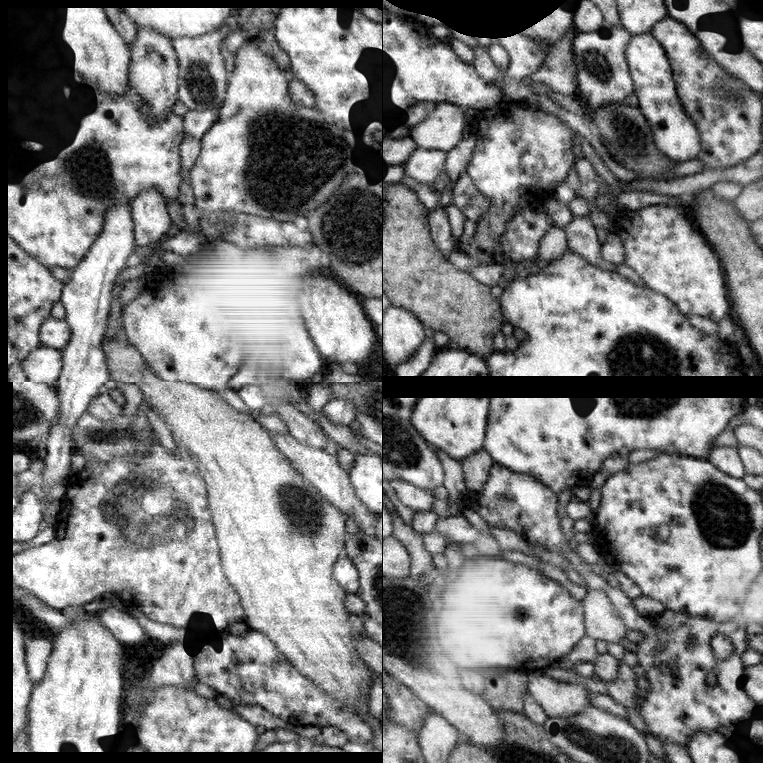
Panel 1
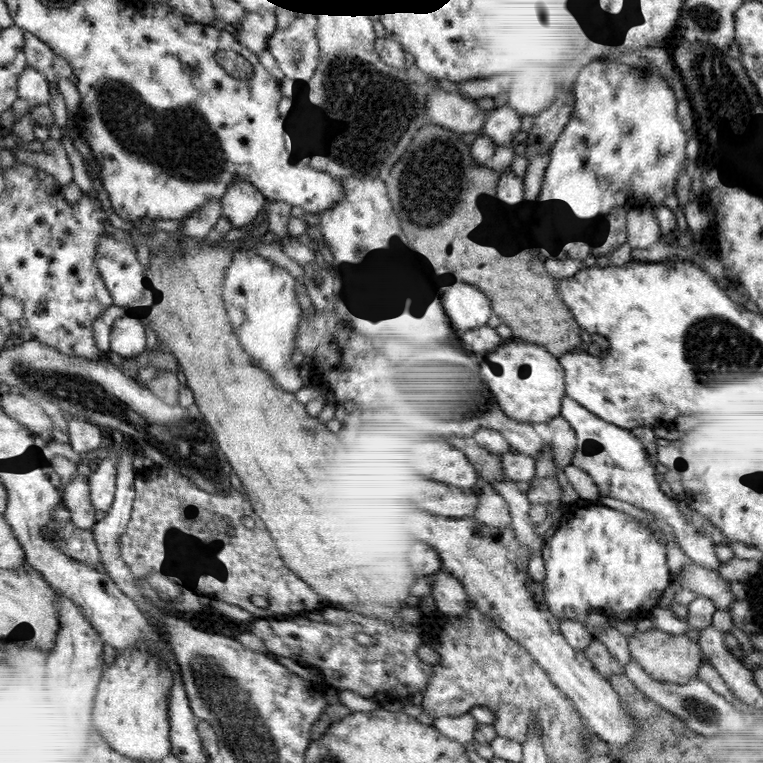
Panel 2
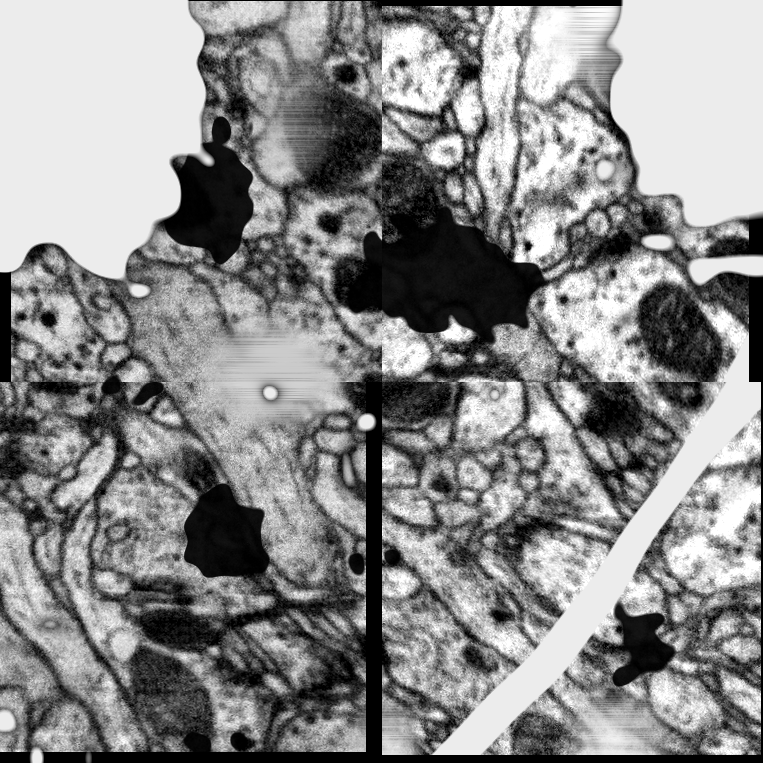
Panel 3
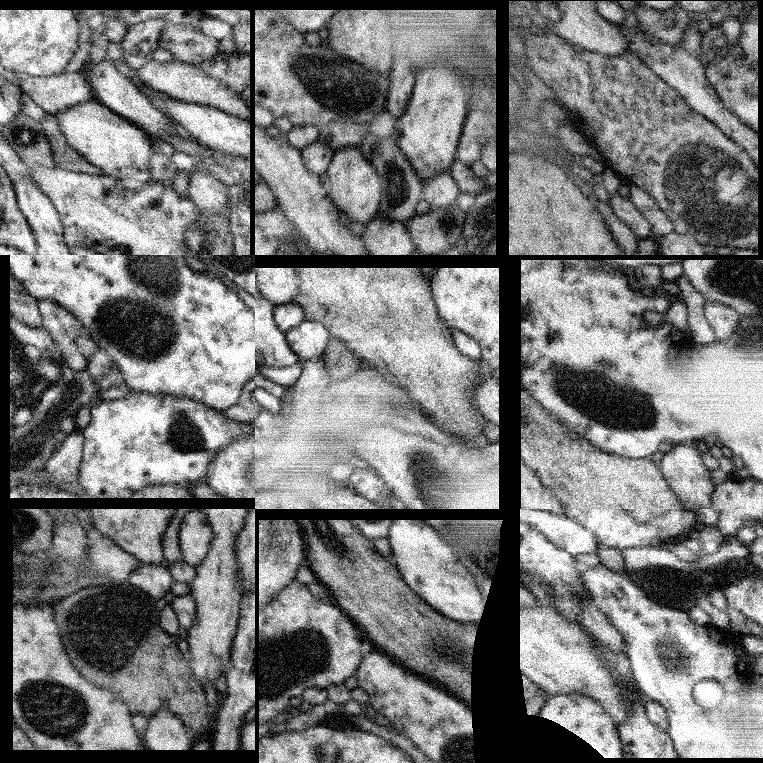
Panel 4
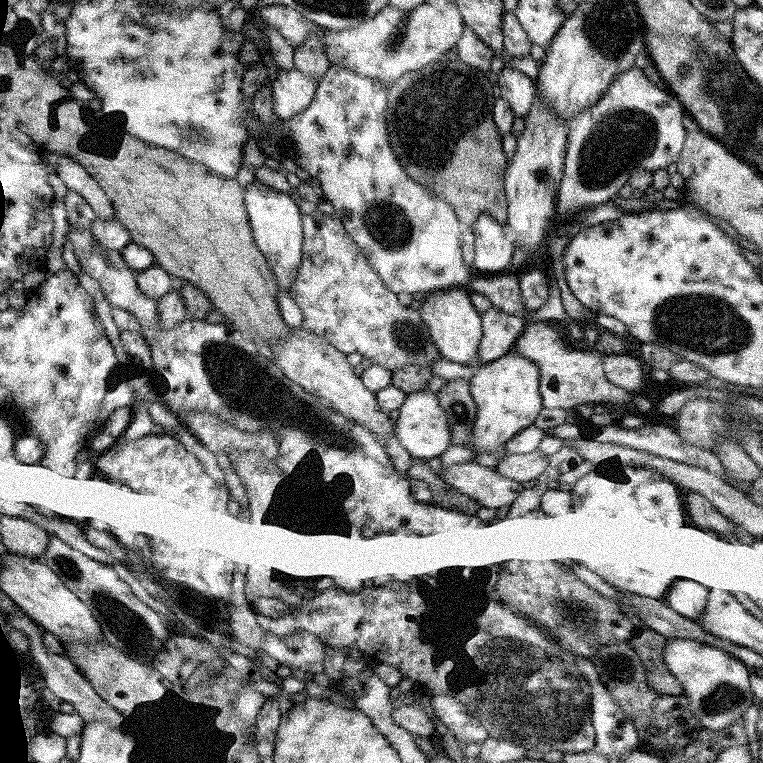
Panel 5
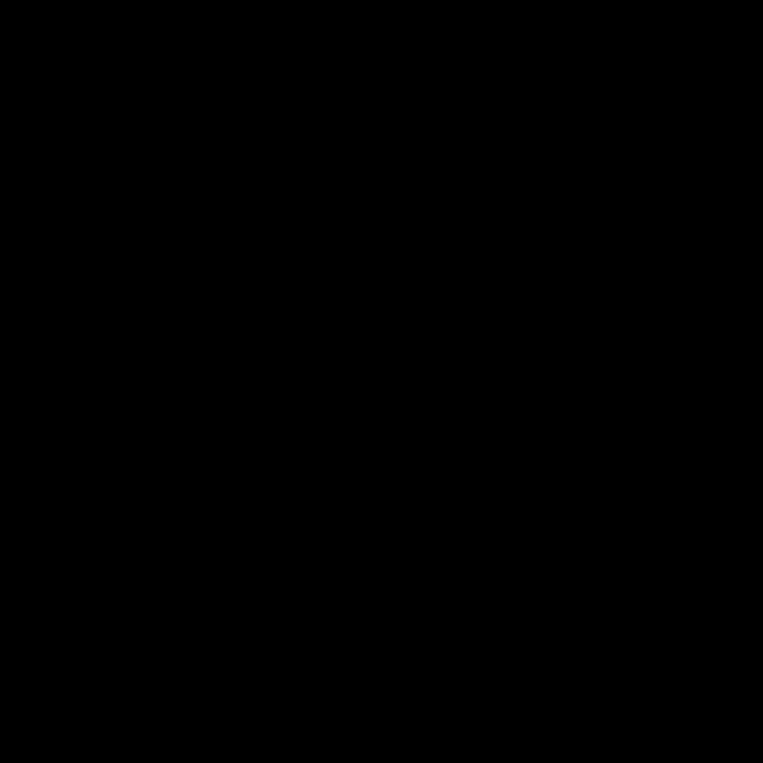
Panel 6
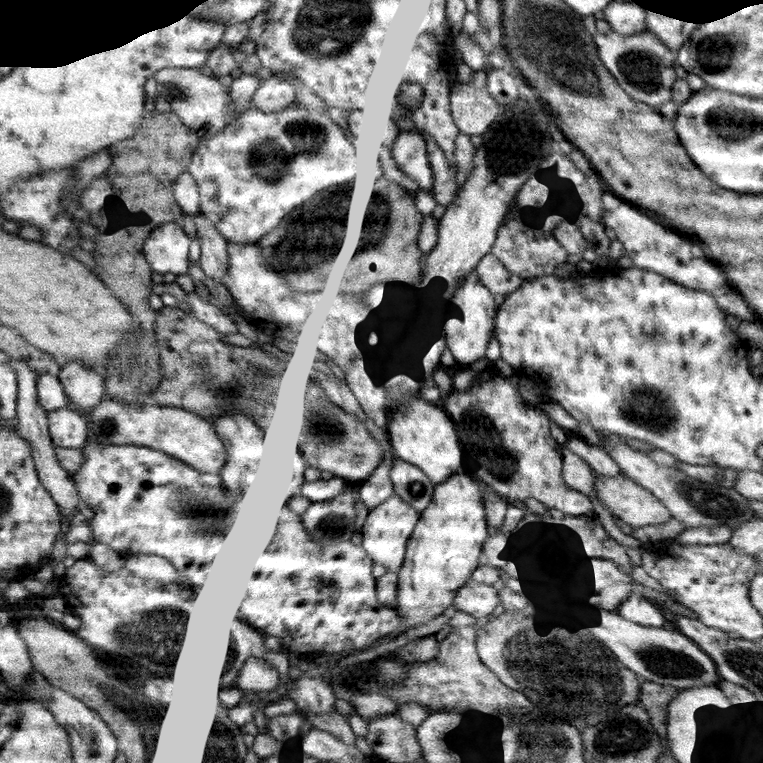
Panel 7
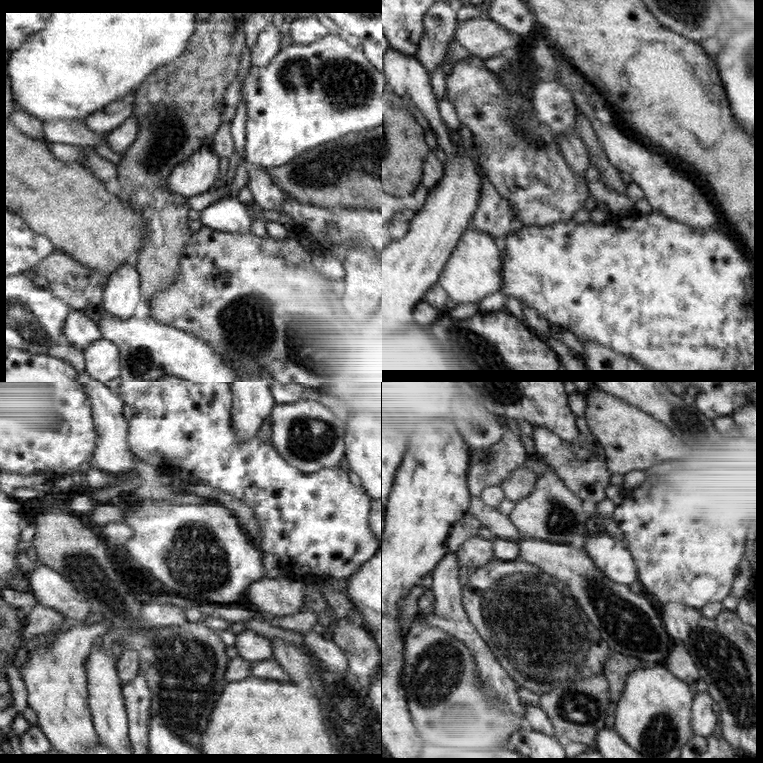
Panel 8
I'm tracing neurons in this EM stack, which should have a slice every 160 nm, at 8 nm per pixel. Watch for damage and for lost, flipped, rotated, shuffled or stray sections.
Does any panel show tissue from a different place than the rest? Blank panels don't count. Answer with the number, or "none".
none

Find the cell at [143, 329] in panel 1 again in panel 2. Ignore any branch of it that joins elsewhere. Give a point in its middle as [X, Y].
[261, 300]

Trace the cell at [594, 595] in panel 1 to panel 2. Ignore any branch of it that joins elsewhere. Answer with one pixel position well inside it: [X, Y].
[706, 582]

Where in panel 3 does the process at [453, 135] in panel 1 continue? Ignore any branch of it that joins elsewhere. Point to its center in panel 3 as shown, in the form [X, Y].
[466, 107]

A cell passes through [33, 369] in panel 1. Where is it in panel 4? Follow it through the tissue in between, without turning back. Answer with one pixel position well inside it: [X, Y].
[311, 340]

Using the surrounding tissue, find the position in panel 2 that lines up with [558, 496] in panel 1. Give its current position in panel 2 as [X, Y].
[646, 448]

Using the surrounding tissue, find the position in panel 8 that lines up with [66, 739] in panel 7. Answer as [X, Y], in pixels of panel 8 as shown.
[75, 653]

